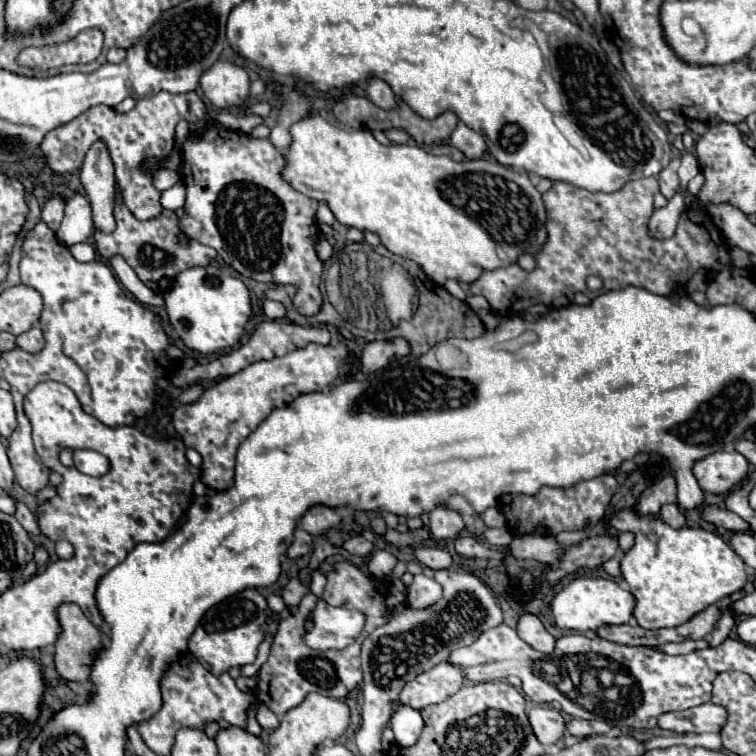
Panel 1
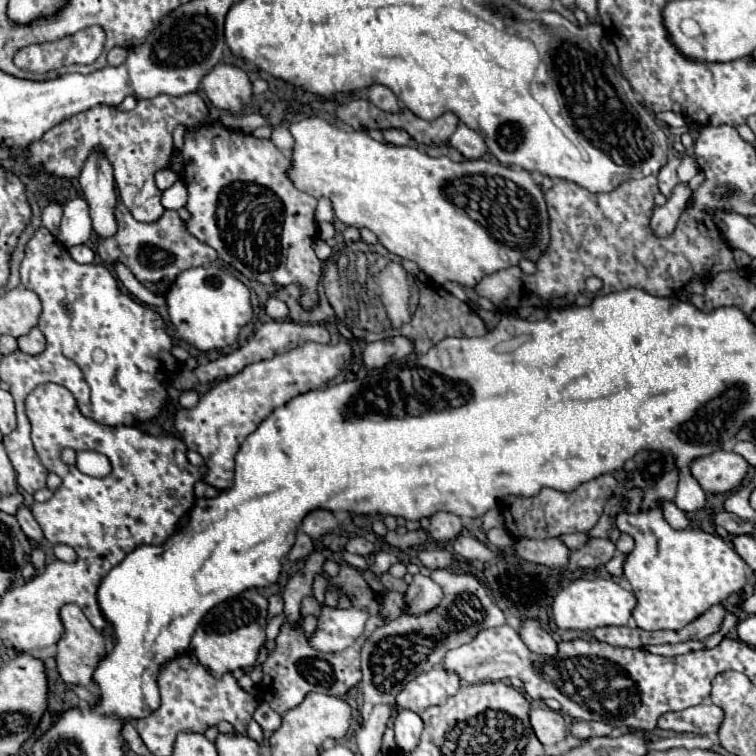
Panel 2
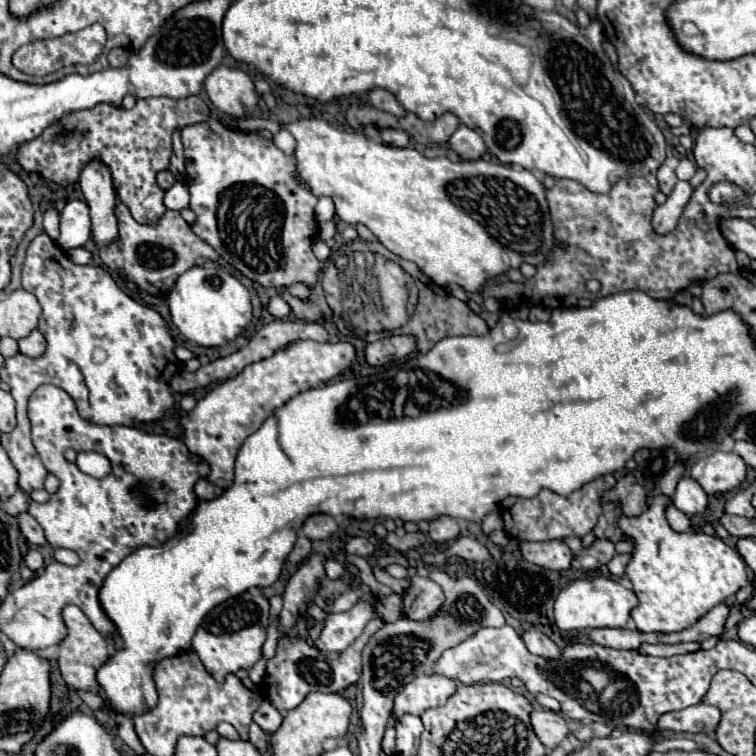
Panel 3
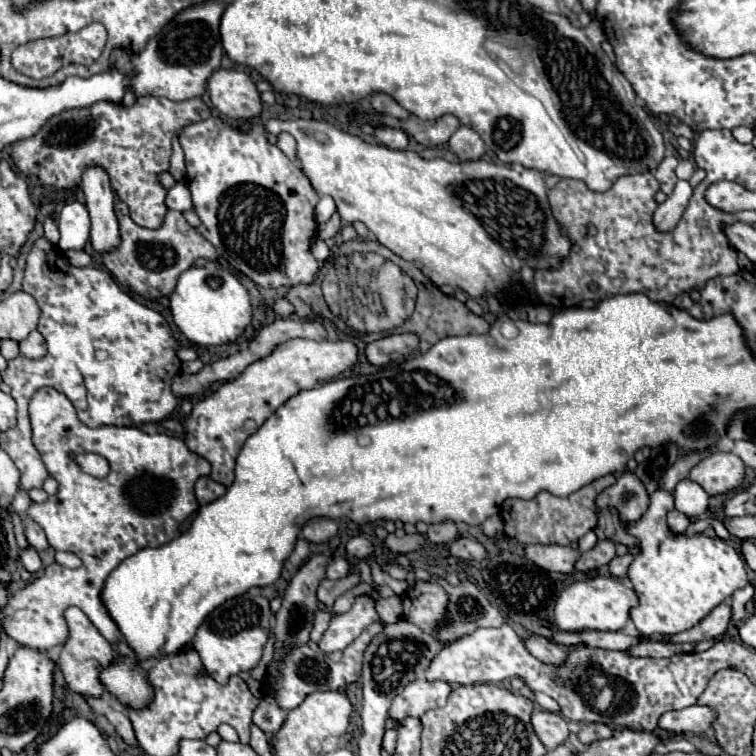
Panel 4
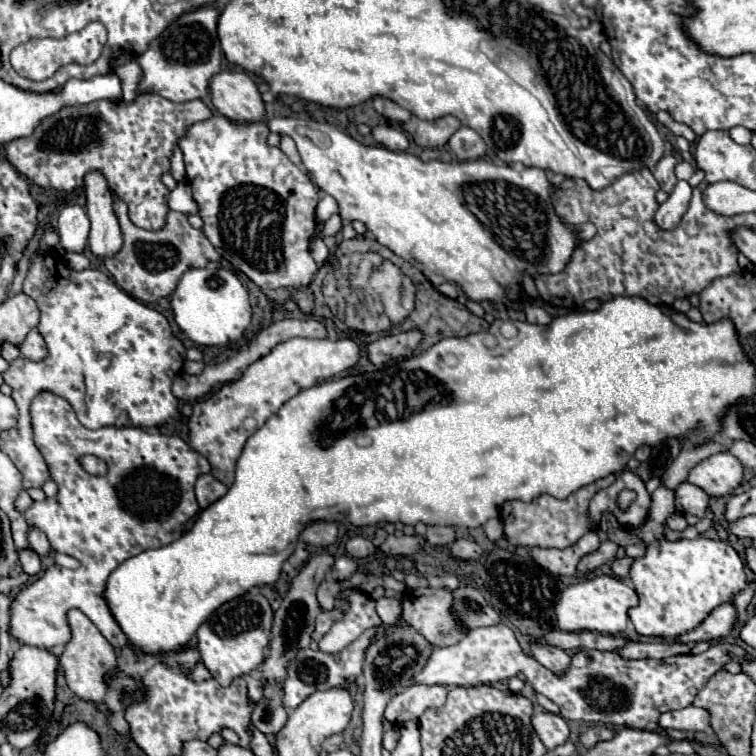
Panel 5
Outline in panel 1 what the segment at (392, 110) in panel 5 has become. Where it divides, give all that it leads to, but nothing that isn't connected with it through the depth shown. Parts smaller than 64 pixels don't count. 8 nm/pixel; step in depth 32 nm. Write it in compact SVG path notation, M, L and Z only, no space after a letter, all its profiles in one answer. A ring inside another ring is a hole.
M370 78L370 82L366 84L366 96L378 108L384 108L384 110L396 108L396 104L398 104L398 98L394 96L392 88L388 84L384 84L382 80L378 80L378 78Z

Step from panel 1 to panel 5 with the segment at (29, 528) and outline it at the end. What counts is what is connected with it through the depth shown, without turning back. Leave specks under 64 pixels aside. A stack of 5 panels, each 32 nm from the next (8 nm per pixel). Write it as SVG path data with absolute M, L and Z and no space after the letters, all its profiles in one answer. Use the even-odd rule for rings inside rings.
M30 528L28 540L30 540L30 548L32 548L40 558L44 558L44 556L50 554L50 542L48 542L48 538L46 538L40 530Z

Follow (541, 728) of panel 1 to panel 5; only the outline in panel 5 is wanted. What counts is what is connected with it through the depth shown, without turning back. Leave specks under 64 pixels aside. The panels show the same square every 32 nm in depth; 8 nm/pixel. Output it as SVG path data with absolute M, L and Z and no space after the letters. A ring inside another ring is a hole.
M536 712L532 716L532 726L538 734L538 738L542 740L542 744L552 750L560 744L564 744L570 736L568 732L568 724L564 718L560 718L558 714L550 714L550 712Z

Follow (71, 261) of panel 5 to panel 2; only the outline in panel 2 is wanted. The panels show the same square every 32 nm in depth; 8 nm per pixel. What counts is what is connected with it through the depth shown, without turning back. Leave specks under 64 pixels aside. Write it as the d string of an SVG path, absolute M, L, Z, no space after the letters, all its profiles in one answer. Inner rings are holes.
M76 246L76 248L70 248L68 254L72 256L72 260L76 260L78 264L90 264L94 260L94 252L88 248L88 246Z

